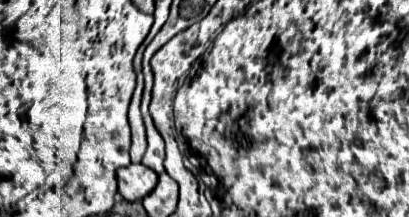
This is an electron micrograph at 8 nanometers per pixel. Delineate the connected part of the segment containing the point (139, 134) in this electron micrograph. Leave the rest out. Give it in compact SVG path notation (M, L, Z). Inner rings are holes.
M130 110L130 126L132 126L132 148L130 148L130 158L132 162L140 162L144 152L146 152L146 130L144 130L144 122L136 120L138 112ZM134 118L134 120L132 120Z

